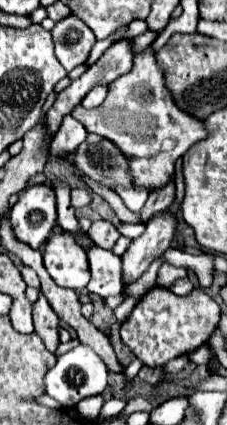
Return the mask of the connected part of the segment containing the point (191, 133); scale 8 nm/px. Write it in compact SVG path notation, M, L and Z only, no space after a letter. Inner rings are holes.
M149 50L137 54L133 60L133 68L108 85L108 95L103 104L93 109L77 106L71 116L77 118L88 133L99 134L115 142L121 152L129 156L135 186L145 186L149 190L167 184L173 178L175 160L181 158L197 140L207 138L203 122L191 118L175 106L171 92L165 88L163 70L157 66L155 56ZM103 107L109 107L109 110ZM104 111L109 121L103 120ZM165 138L171 138L175 142L171 150L163 148Z

